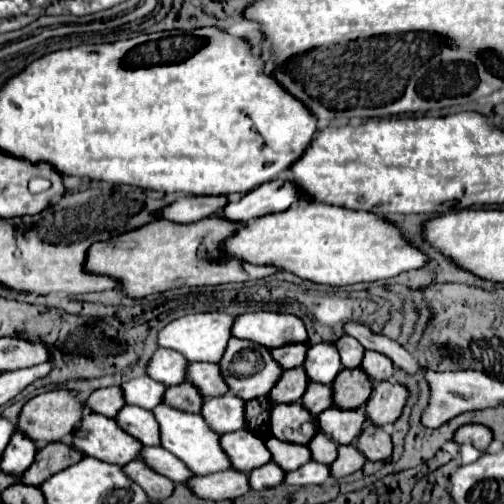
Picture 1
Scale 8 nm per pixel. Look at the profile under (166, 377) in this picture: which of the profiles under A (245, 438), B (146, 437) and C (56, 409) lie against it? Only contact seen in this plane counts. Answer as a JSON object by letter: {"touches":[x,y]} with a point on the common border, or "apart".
{"A":"apart","B":"apart","C":"apart"}

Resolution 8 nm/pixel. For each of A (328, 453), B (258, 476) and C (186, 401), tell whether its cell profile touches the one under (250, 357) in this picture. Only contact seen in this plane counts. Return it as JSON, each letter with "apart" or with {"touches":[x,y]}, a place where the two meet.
{"A":"apart","B":"apart","C":"apart"}

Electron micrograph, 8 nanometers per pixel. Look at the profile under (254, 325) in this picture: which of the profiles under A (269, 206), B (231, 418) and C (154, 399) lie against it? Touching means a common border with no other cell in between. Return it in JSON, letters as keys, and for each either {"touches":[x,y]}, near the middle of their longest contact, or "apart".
{"A":"apart","B":"apart","C":"apart"}

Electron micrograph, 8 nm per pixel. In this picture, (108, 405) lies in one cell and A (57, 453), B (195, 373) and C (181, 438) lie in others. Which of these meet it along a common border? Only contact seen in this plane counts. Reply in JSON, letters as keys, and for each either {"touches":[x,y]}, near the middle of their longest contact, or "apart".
{"A":"apart","B":"apart","C":"apart"}

